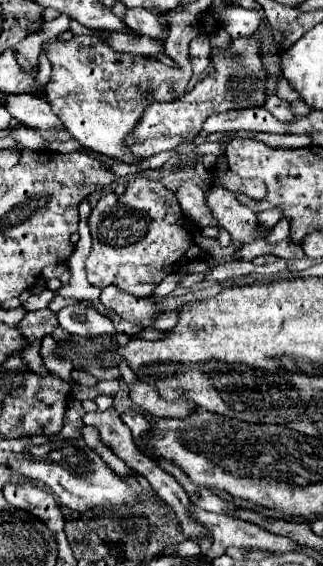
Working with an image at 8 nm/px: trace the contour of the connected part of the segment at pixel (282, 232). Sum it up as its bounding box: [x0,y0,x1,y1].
[265,217,290,243]

